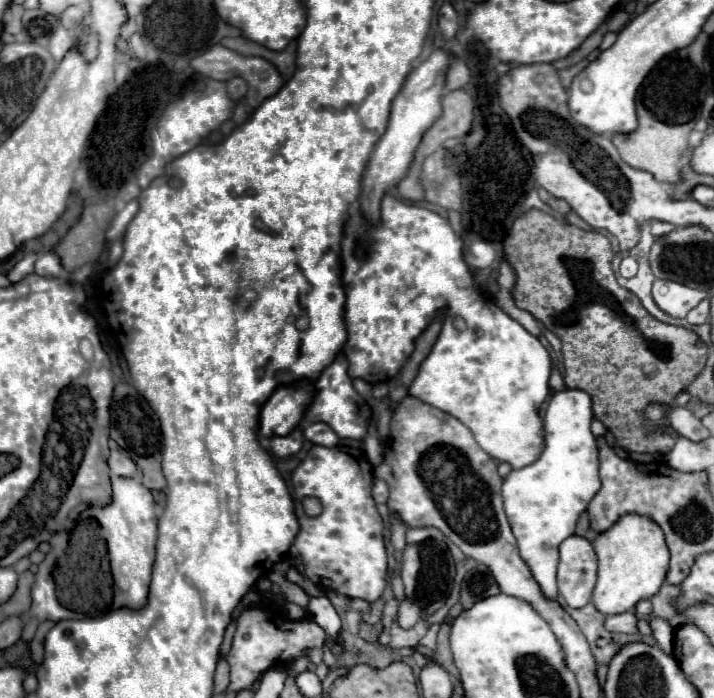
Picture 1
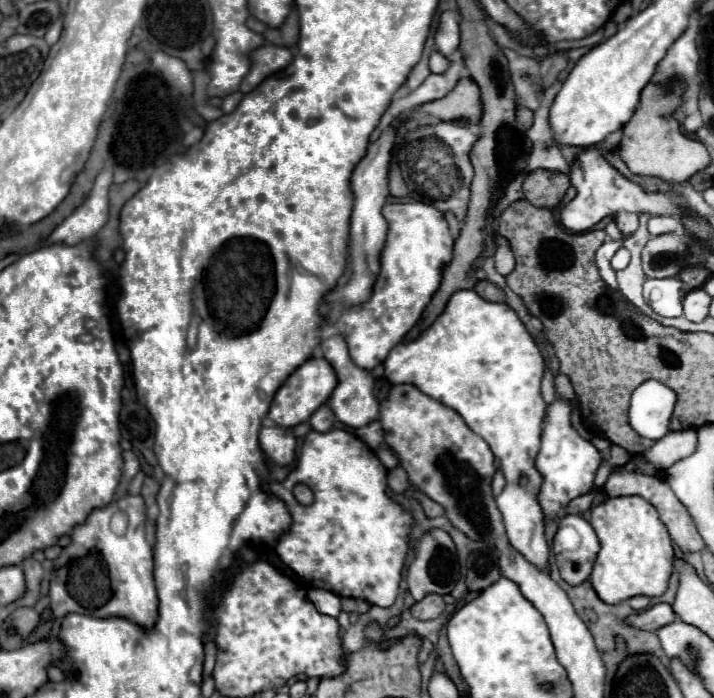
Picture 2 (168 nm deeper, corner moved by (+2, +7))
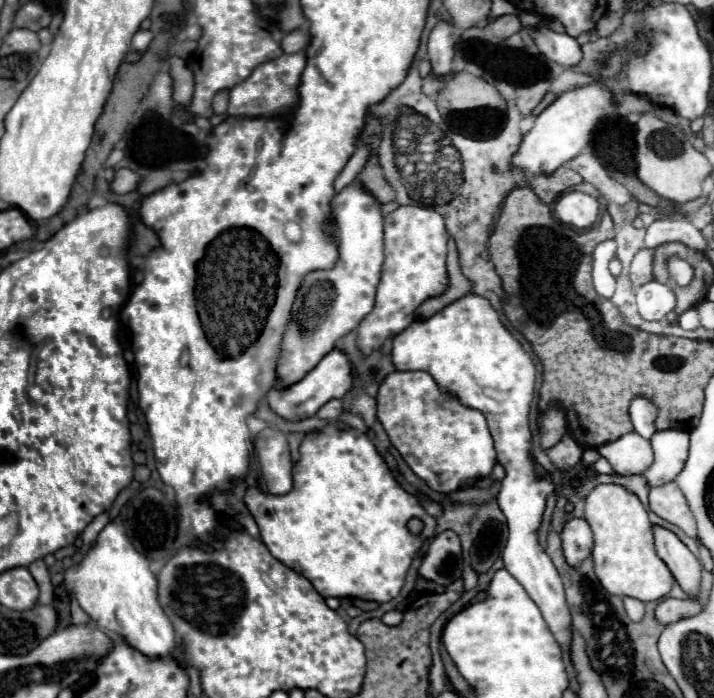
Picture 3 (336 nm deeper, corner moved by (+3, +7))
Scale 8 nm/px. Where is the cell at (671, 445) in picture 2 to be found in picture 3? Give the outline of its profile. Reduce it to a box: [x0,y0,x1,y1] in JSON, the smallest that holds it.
[598,433,654,475]

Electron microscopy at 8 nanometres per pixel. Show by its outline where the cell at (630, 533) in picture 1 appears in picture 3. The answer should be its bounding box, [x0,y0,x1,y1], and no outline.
[584,485,674,601]

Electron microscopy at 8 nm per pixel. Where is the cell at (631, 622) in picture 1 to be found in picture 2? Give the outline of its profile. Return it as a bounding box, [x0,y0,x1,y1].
[623,603,677,631]

